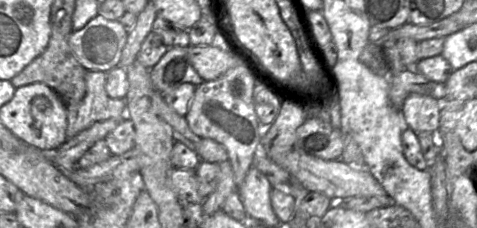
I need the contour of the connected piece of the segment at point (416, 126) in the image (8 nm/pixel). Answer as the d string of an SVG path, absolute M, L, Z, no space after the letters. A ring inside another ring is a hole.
M410 94L403 107L406 126L416 133L437 133L440 126L441 104L442 101L431 96Z

